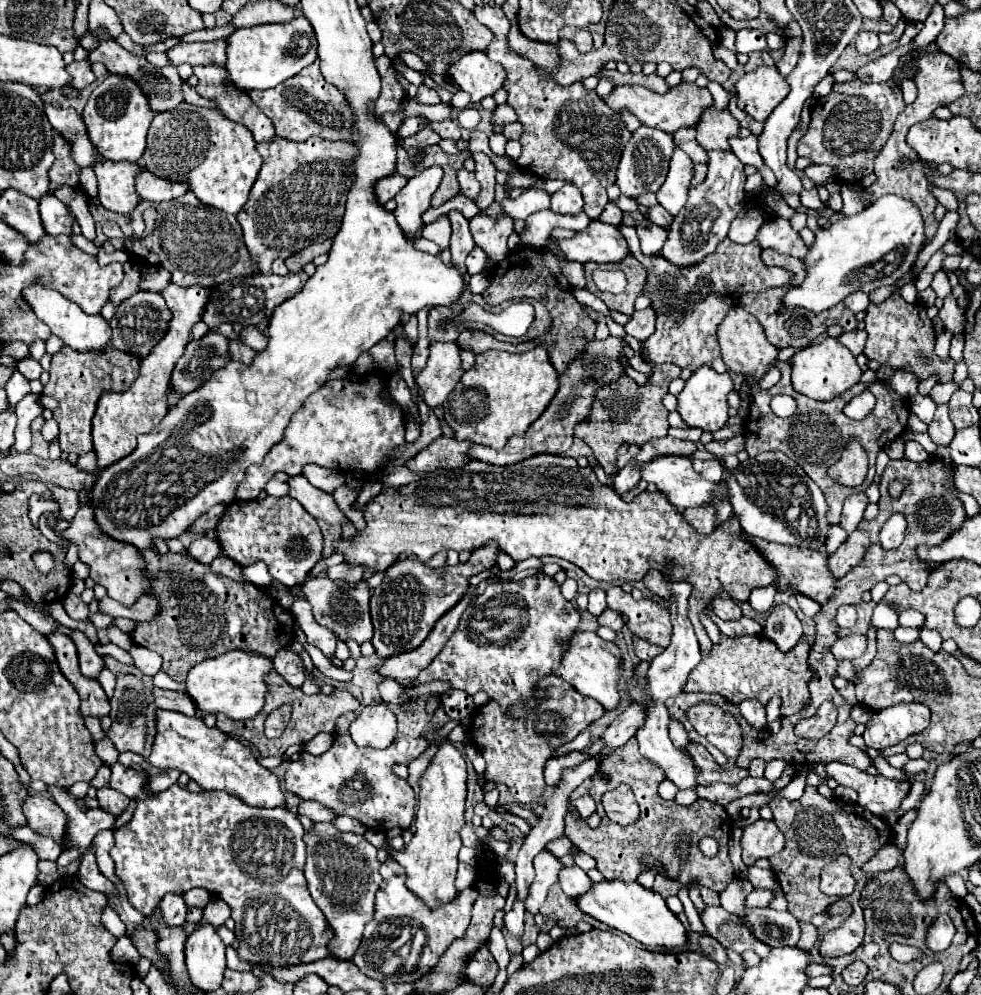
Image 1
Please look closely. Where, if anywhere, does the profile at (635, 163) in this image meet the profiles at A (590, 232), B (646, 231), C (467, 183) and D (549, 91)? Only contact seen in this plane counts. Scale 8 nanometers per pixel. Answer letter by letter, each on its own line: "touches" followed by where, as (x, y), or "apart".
A: apart
B: apart
C: apart
D: touches (620, 158)

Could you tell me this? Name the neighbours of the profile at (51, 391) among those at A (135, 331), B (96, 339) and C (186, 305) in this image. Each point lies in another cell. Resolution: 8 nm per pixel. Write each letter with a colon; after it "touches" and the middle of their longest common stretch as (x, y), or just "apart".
A: touches (125, 351)
B: touches (85, 352)
C: touches (112, 391)

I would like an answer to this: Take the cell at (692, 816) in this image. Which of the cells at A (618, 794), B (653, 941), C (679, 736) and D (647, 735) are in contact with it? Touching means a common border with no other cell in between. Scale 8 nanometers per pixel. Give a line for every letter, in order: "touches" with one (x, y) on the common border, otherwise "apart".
A: touches (635, 802)
B: touches (620, 879)
C: apart
D: touches (648, 759)

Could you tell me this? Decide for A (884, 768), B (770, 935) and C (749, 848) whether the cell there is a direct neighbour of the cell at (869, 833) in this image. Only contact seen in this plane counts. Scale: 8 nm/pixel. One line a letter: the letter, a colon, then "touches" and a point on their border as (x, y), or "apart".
A: apart
B: touches (793, 915)
C: touches (781, 834)

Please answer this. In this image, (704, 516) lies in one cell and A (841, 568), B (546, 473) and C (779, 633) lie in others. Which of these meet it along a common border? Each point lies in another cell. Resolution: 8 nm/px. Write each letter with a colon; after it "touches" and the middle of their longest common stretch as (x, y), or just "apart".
A: apart
B: touches (694, 527)
C: apart

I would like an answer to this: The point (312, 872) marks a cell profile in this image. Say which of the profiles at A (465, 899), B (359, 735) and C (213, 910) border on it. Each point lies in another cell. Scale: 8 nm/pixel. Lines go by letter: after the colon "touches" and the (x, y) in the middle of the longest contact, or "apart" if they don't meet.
A: touches (373, 911)
B: apart
C: apart

